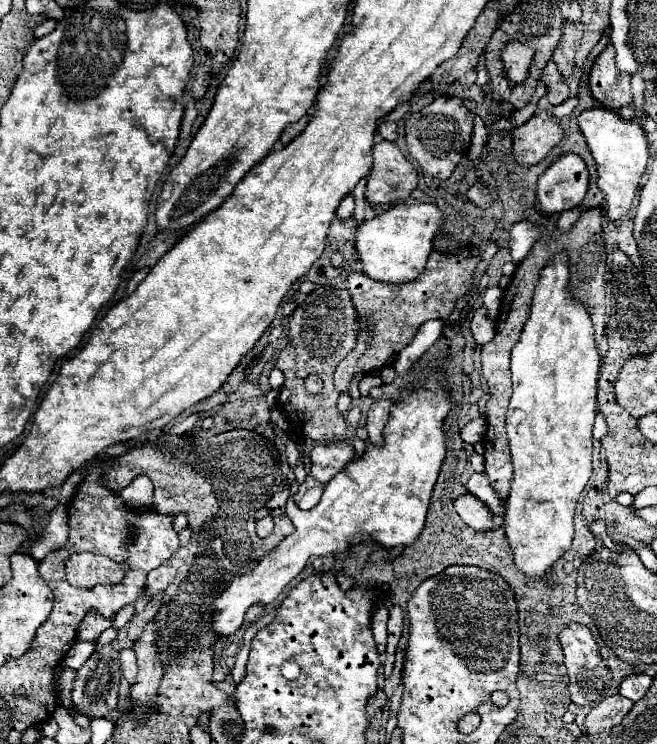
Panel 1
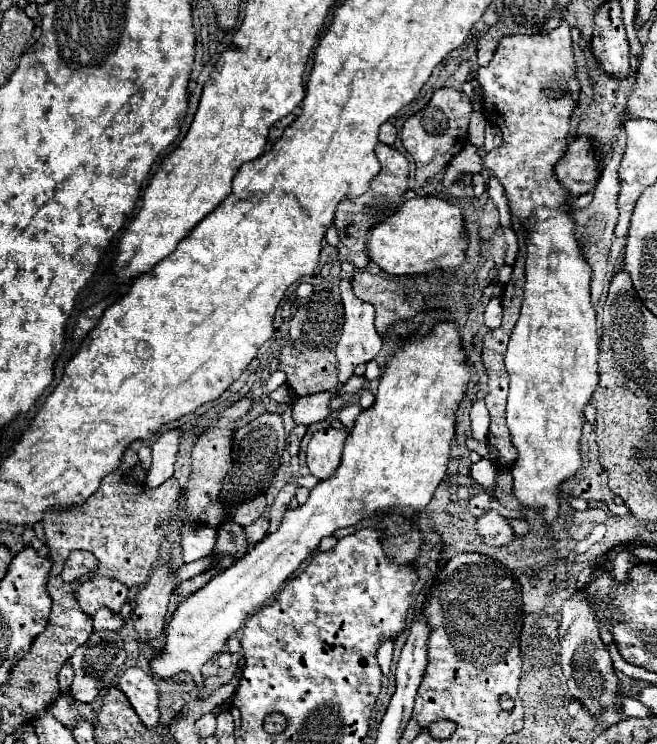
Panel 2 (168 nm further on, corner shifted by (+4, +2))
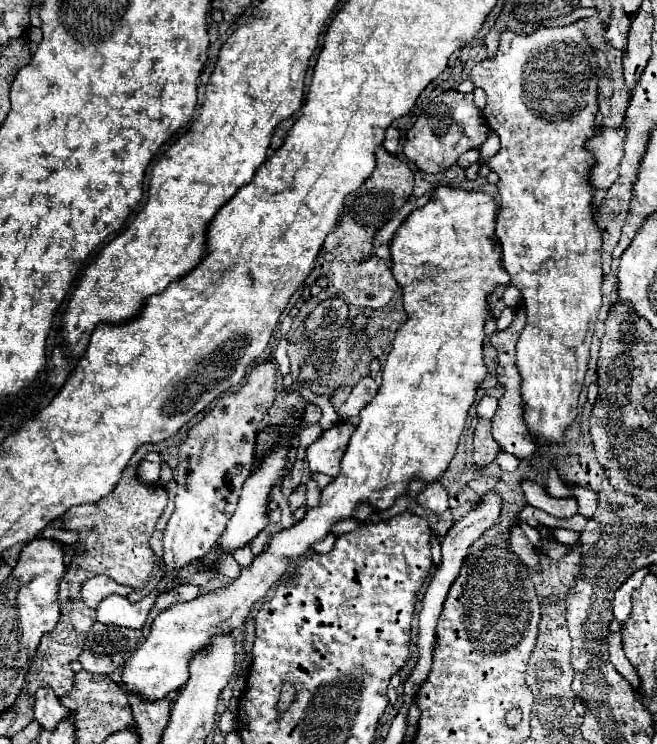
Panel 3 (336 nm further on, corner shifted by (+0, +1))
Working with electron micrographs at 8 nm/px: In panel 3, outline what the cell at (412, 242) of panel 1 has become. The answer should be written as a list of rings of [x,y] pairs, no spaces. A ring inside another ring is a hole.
[[[442,186],[434,190],[434,200],[428,200],[426,206],[414,210],[404,220],[404,224],[394,234],[394,240],[390,242],[390,254],[392,274],[404,294],[402,300],[408,322],[396,332],[392,350],[388,352],[382,370],[382,386],[378,394],[360,412],[360,424],[352,434],[348,450],[341,460],[340,474],[322,490],[320,506],[308,508],[304,520],[296,522],[288,530],[274,534],[266,552],[258,554],[252,566],[244,568],[228,588],[214,590],[212,594],[198,596],[190,602],[174,604],[154,618],[148,638],[122,666],[122,686],[126,688],[126,692],[134,692],[144,700],[154,702],[164,698],[168,692],[184,686],[188,680],[188,664],[192,656],[200,648],[204,648],[214,634],[242,626],[252,606],[262,600],[276,582],[282,580],[284,570],[288,570],[288,562],[298,560],[314,542],[320,542],[330,532],[334,522],[350,518],[358,502],[368,500],[374,508],[388,510],[398,496],[406,494],[410,480],[422,478],[426,484],[430,484],[446,472],[464,430],[468,410],[476,400],[478,386],[488,374],[482,358],[486,336],[484,324],[490,320],[490,312],[486,308],[488,296],[494,292],[496,286],[510,284],[510,276],[502,268],[502,252],[494,232],[496,212],[496,202],[486,192],[468,192]]]

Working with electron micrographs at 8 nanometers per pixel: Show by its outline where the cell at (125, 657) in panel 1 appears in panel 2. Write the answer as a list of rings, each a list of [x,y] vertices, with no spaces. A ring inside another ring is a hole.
[[[130,667],[120,677],[118,687],[128,697],[142,723],[146,727],[154,727],[158,723],[160,711],[158,711],[158,687],[154,685],[152,677],[138,667]]]

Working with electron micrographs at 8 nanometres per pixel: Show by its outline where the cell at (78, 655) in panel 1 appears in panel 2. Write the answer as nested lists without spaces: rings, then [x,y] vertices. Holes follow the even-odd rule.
[[[106,607],[98,609],[92,619],[94,619],[94,631],[104,631],[104,629],[116,631],[116,629],[120,629],[124,625],[124,621],[118,615],[114,615],[112,611],[108,611]]]

